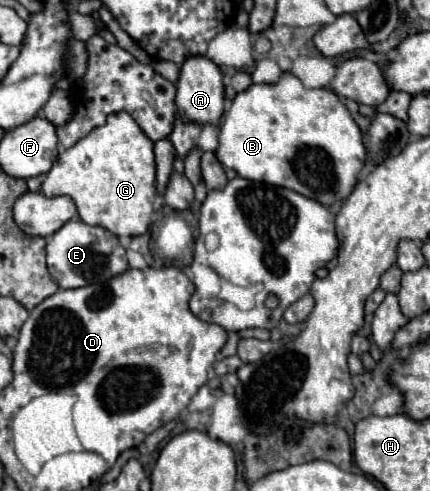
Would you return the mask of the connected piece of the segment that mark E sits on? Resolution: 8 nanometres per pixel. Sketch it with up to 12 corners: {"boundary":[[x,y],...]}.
{"boundary":[[71,219],[47,243],[61,289],[127,271],[125,249],[103,227]]}

